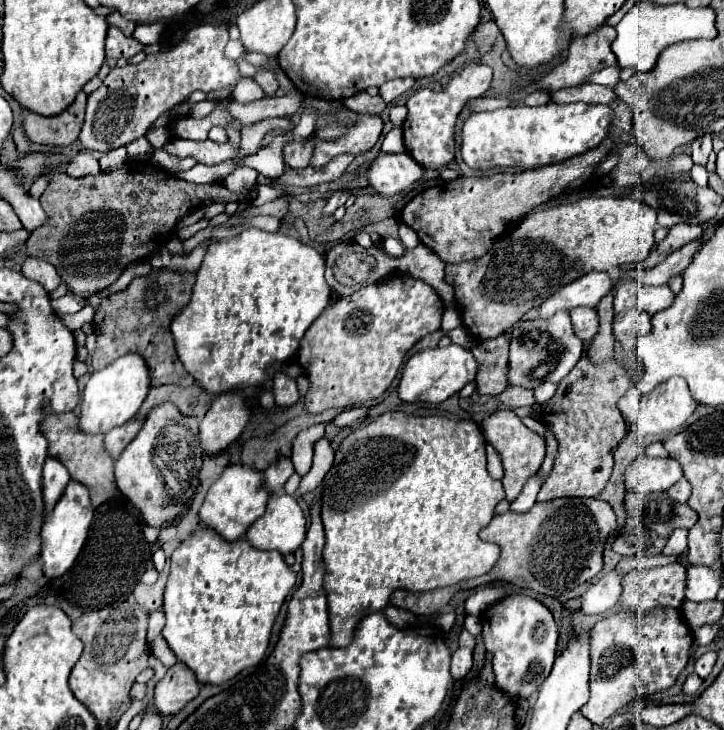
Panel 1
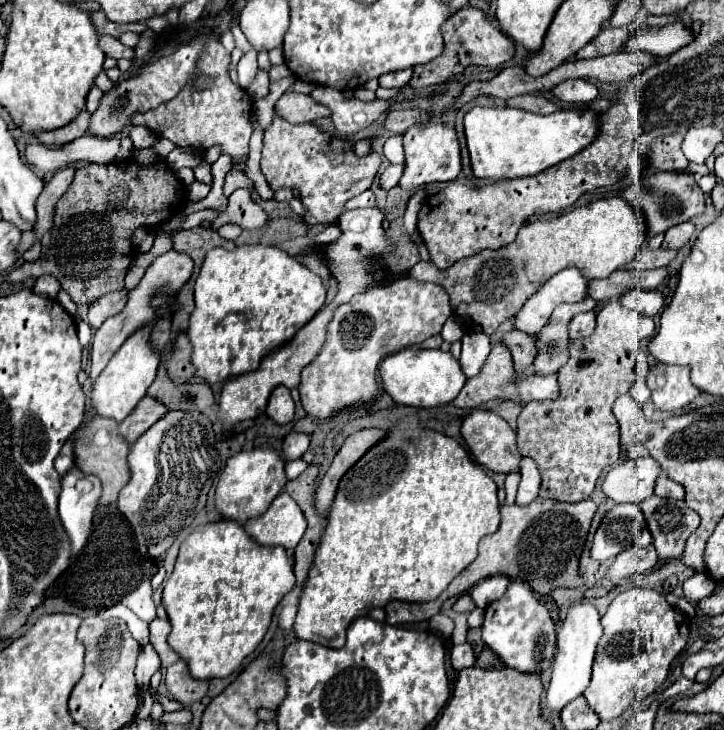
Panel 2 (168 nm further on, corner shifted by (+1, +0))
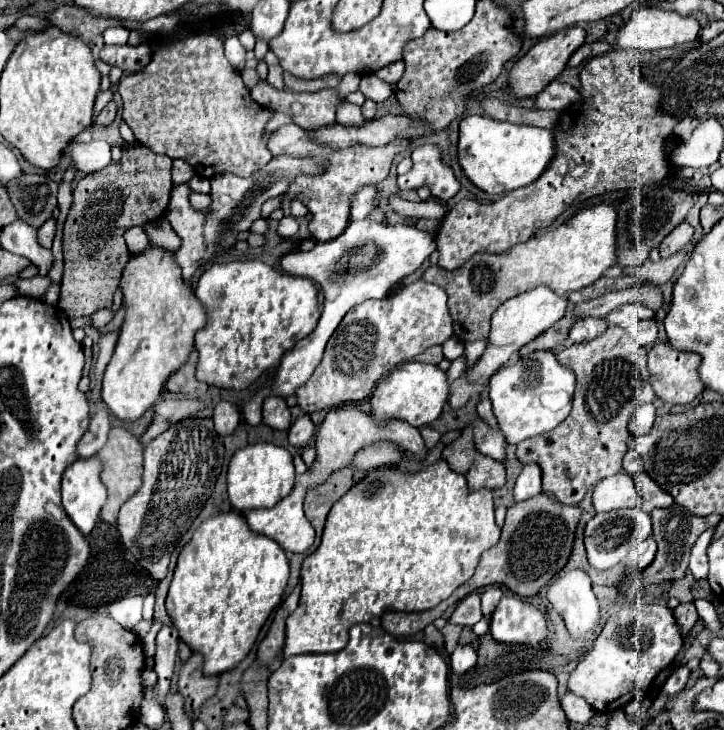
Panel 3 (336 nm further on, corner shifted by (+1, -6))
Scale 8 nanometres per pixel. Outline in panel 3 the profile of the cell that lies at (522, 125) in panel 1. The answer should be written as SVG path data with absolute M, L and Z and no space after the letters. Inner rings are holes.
M466 116L460 122L458 164L466 178L488 194L502 194L534 182L554 156L554 136L546 128L498 122L488 116Z

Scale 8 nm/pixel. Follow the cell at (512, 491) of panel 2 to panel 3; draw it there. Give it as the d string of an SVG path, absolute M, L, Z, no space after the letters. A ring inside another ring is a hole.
M540 286L540 288L534 288L526 294L520 294L516 298L510 298L506 300L502 306L498 306L498 310L492 314L492 328L490 328L490 334L486 338L488 346L484 350L484 354L480 356L480 360L470 368L468 372L468 380L470 382L484 382L484 390L480 394L480 402L478 402L478 414L484 418L484 420L490 420L490 424L494 426L496 418L492 414L492 406L490 406L490 398L488 398L488 378L500 368L504 366L512 354L516 354L524 344L528 344L530 340L534 340L538 334L542 334L544 330L548 330L550 326L554 326L566 312L566 296L558 296L556 292L552 292L550 288L546 286Z

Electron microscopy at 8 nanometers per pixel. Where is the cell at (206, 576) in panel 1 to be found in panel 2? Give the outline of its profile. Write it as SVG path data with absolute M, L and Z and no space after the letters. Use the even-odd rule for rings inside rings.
M218 520L200 526L204 530L194 530L182 544L174 564L174 572L164 584L162 604L168 612L172 630L168 634L168 644L172 650L186 660L190 676L198 680L226 678L236 672L244 658L250 656L262 642L276 604L294 586L294 572L288 564L286 550L280 546L260 546L242 528L242 524L232 520Z

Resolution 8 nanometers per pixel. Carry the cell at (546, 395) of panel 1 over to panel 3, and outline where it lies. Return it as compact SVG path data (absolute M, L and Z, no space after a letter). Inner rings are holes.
M536 350L526 358L518 356L494 372L490 378L490 400L508 444L518 444L558 426L572 410L574 384L574 372L558 362L554 350Z

